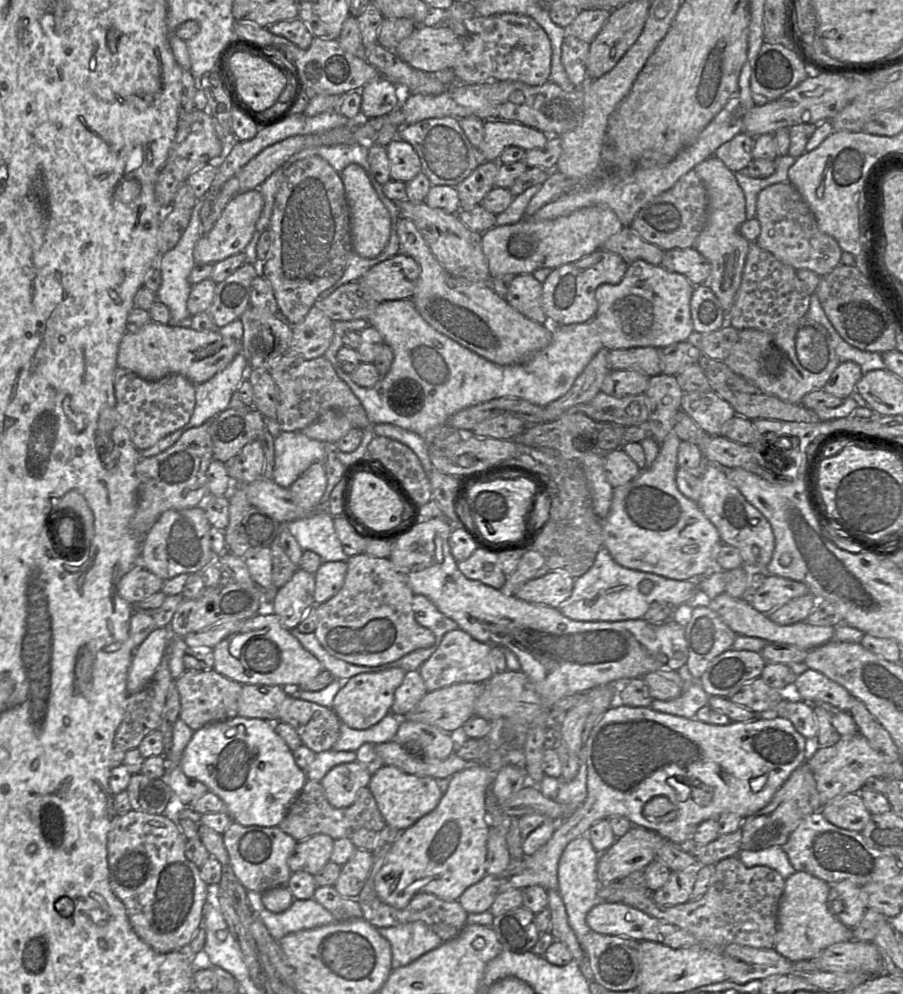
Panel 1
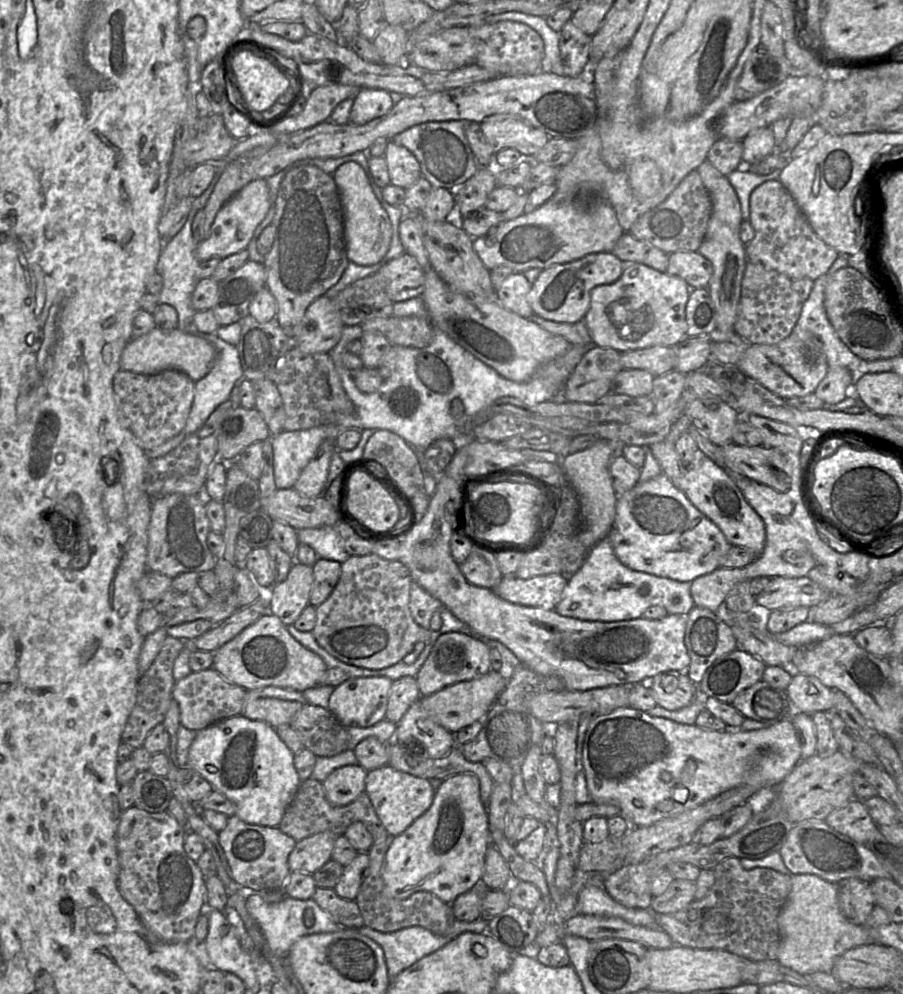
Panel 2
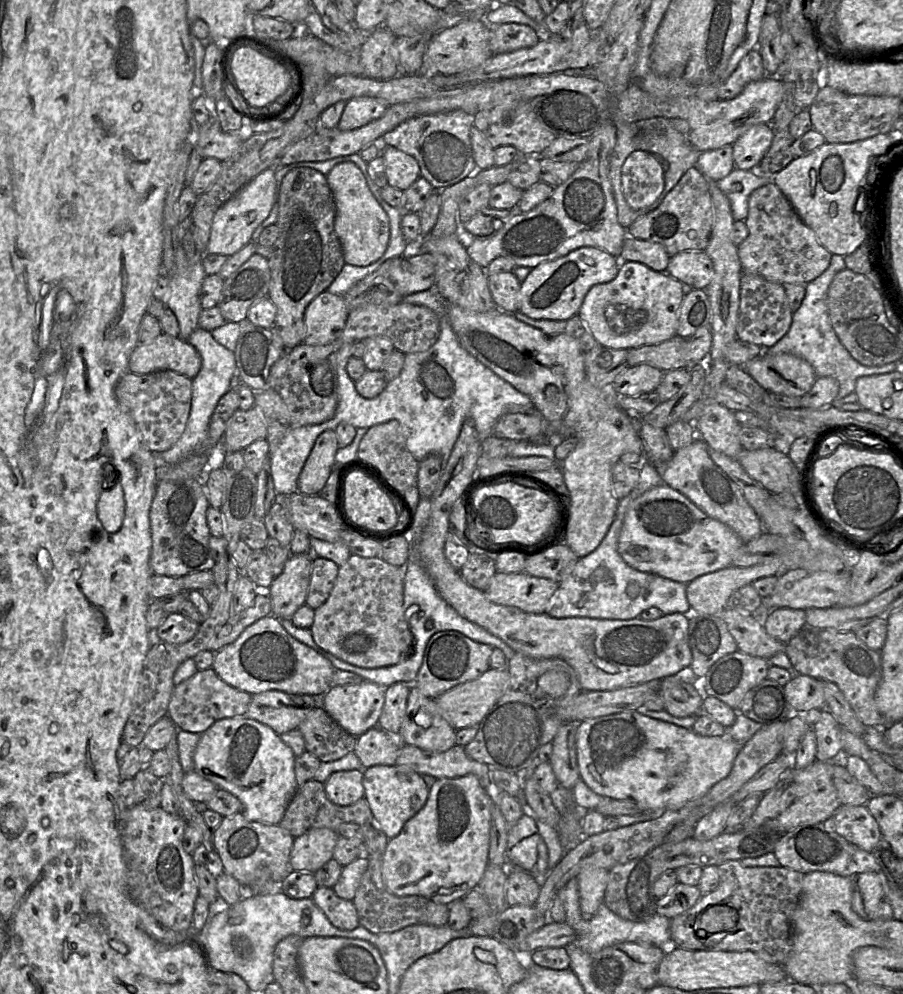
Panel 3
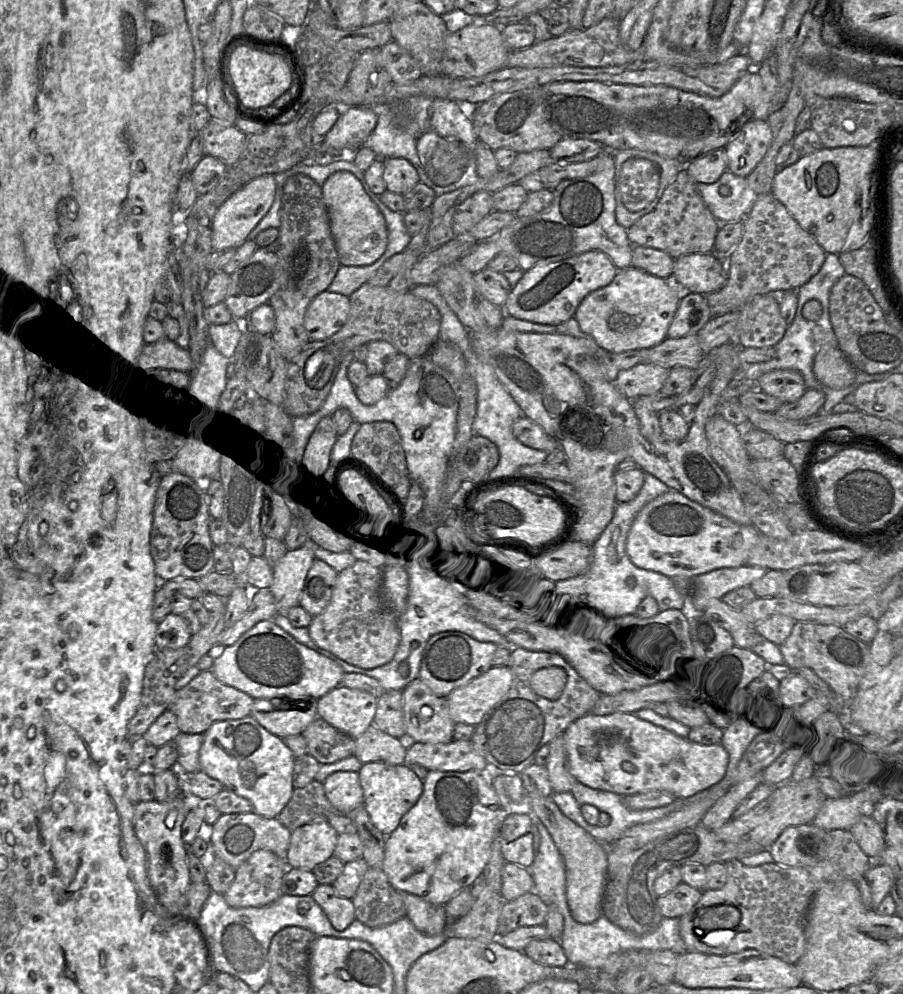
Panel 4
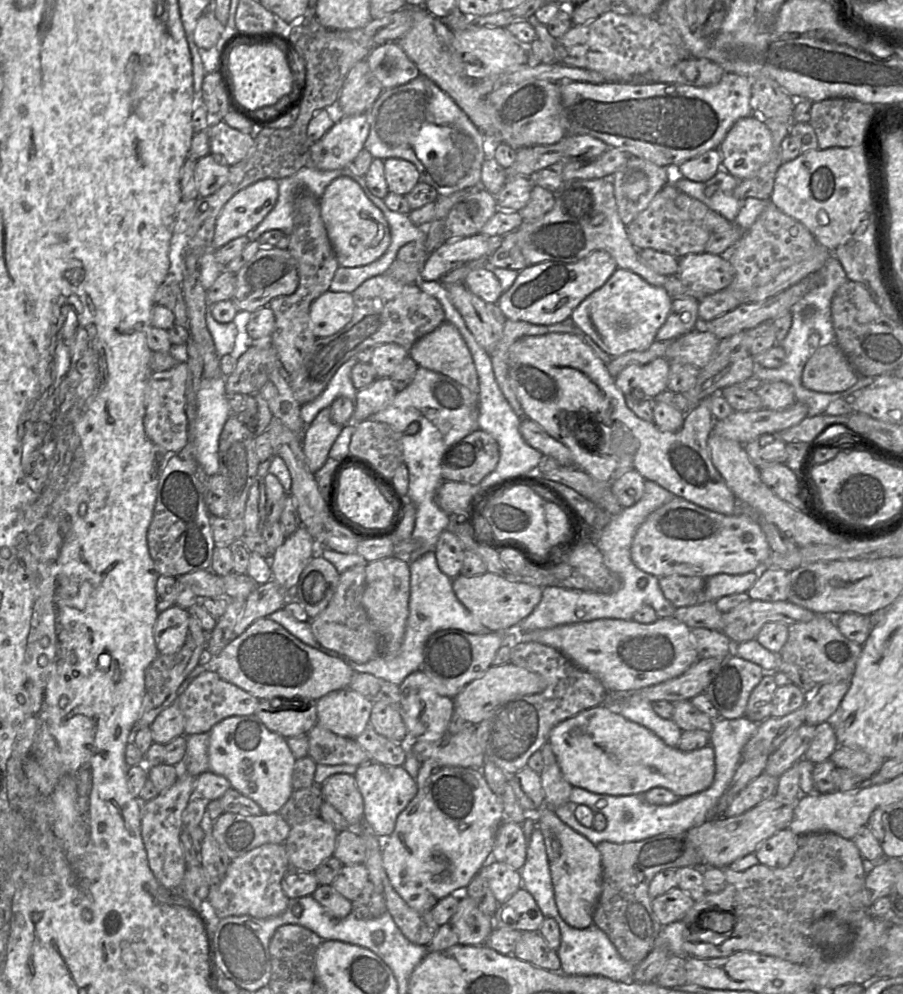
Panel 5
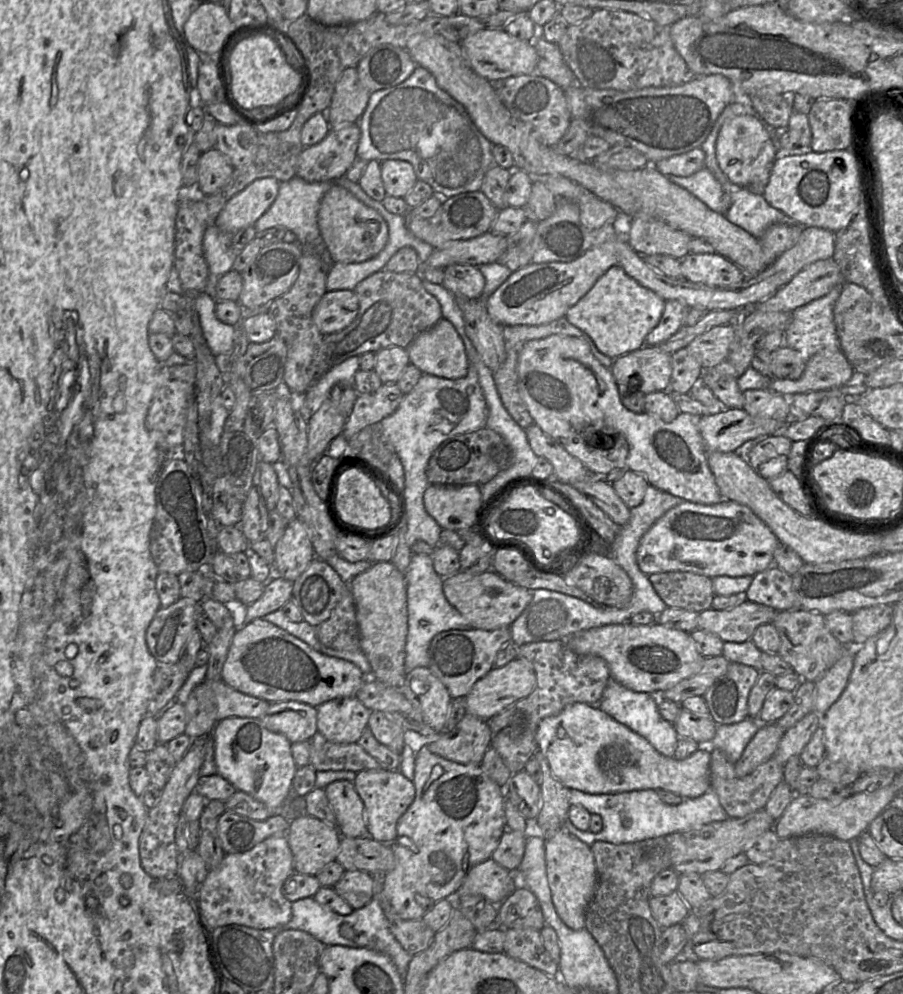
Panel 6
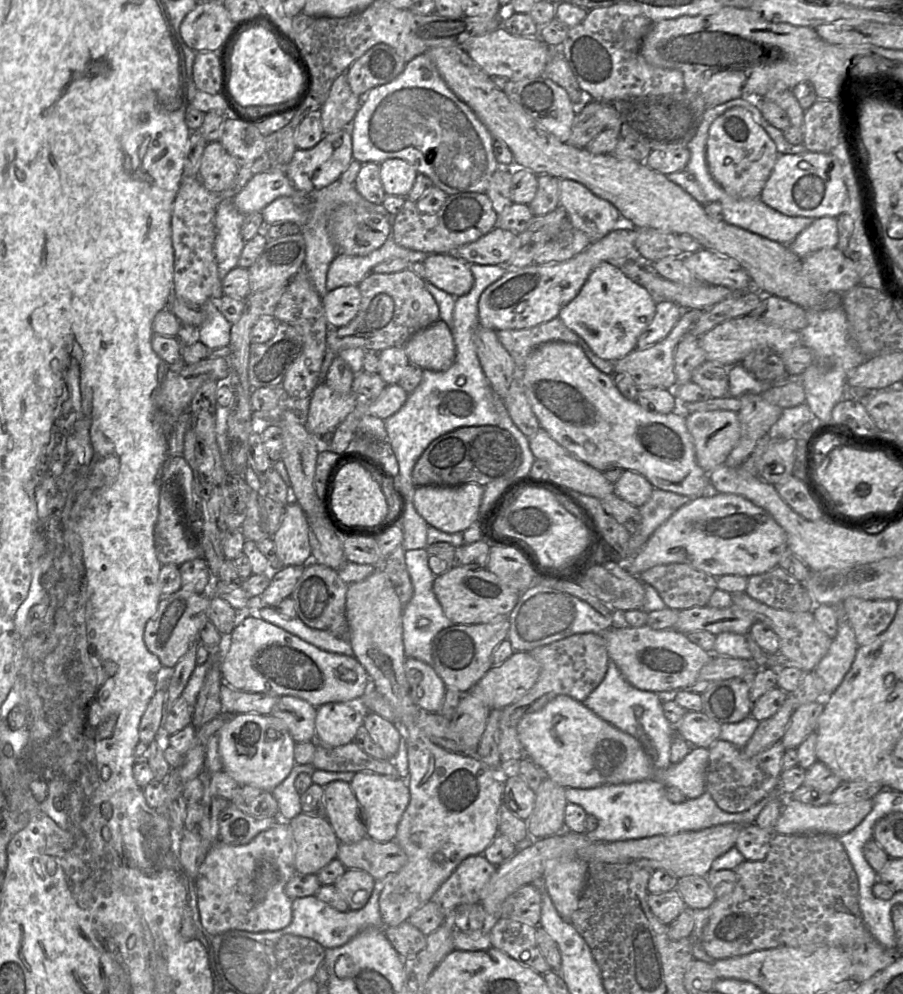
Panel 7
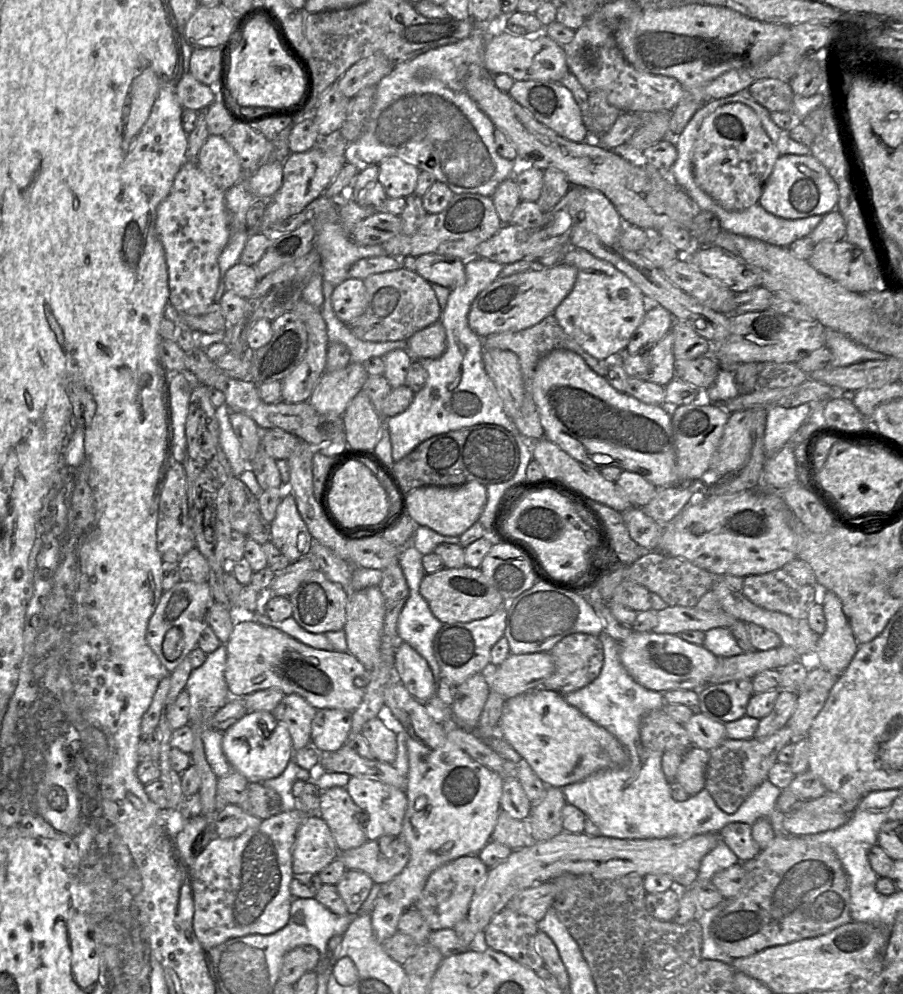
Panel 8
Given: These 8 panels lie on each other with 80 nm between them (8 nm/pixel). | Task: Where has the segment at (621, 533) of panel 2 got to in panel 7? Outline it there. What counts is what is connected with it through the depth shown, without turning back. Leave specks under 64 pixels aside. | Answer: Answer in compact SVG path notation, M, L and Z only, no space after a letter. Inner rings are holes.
M710 492L692 499L679 508L653 532L644 547L633 558L621 563L635 576L654 566L683 563L715 578L723 575L751 577L777 567L787 549L785 531L764 509L739 495Z

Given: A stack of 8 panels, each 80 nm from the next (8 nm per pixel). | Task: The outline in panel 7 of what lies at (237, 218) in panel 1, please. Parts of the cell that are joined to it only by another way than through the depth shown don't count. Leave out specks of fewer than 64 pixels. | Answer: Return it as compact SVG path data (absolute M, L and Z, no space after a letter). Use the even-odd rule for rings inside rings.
M270 171L254 175L233 197L235 207L244 215L261 212L281 196L304 197L292 185L283 171Z

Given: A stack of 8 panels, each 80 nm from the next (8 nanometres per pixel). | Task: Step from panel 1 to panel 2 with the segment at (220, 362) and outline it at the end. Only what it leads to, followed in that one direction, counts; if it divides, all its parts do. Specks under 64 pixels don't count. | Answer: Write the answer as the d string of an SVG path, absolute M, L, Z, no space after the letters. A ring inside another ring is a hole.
M158 327L138 338L132 338L123 349L120 368L143 375L152 375L164 370L176 370L197 382L208 374L214 364L216 350L204 337L192 333L193 328L181 331L178 328L164 330Z

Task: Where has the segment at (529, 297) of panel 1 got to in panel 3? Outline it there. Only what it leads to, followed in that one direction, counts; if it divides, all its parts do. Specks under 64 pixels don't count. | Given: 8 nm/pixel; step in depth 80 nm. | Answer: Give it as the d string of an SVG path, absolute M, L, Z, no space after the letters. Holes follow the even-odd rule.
M513 271L488 274L488 285L499 309L511 314L519 312L521 282Z

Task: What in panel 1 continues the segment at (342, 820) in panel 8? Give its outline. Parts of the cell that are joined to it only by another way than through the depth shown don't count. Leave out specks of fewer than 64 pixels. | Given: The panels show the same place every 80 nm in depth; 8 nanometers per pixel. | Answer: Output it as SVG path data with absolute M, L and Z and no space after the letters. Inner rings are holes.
M357 761L332 768L320 781L328 802L335 808L351 806L362 788L368 787L371 775Z

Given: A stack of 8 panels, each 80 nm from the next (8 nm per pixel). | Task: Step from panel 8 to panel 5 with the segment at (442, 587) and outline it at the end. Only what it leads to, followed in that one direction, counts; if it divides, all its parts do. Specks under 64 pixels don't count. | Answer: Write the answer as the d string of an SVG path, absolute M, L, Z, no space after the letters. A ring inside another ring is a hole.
M486 572L472 577L458 575L452 580L453 591L461 604L490 632L512 633L532 613L542 598L543 588L511 582Z

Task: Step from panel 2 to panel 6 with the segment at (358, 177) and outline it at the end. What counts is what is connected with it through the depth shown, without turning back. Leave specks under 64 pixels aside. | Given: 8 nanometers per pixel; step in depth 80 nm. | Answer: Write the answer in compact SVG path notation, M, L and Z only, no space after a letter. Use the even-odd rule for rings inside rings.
M334 185L321 200L318 226L323 246L332 264L336 262L358 263L376 256L387 244L388 225L381 214L365 205L344 187Z

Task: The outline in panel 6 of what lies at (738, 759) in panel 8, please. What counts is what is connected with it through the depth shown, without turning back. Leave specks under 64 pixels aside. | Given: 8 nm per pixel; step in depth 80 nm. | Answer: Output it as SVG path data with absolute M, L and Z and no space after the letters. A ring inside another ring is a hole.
M711 748L710 787L717 793L721 806L730 818L744 817L763 809L772 792L782 781L783 765L774 757L759 765L751 774L738 777L735 764L729 761L726 754L718 748Z

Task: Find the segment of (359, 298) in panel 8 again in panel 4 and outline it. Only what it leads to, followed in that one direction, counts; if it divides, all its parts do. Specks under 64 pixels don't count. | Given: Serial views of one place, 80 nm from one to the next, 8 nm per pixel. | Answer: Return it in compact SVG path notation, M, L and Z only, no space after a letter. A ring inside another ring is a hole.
M329 291L318 294L307 307L304 317L309 341L325 340L340 331L349 311L349 297Z

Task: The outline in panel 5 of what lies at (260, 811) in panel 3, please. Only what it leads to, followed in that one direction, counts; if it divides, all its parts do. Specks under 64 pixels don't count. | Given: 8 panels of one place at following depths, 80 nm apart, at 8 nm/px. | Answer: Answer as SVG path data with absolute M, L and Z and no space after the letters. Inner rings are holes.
M256 715L226 718L209 731L209 771L225 777L231 788L253 800L265 814L277 814L291 796L296 760L287 739L268 730Z

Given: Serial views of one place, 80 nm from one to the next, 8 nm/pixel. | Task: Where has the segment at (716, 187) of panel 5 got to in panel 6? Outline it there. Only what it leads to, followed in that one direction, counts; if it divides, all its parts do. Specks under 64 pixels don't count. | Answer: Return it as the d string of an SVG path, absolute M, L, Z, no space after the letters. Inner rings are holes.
M706 168L688 177L676 175L667 177L671 182L689 191L714 212L725 216L725 213L731 206L730 195L724 193L721 184ZM721 199L723 199L723 202Z

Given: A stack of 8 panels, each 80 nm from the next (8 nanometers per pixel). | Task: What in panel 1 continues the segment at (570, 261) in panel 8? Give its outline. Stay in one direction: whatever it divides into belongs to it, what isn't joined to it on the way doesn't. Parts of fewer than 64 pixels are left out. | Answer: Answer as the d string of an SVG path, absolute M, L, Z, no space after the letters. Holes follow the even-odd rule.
M636 260L628 265L619 284L601 284L595 291L598 308L593 320L599 327L603 348L608 350L634 347L662 349L694 338L690 301L694 285L662 265Z

